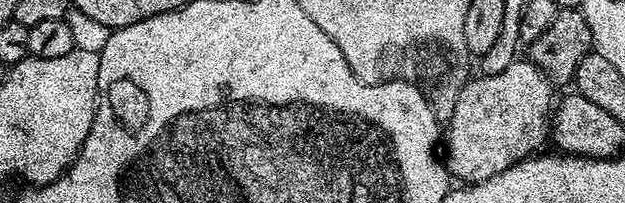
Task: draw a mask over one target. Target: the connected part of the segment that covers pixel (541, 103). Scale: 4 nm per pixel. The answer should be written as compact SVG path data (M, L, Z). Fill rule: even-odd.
M516 59L505 67L505 71L497 71L497 75L472 76L456 93L455 109L445 125L448 174L459 183L488 181L493 179L493 175L501 175L501 171L538 154L542 150L539 148L549 141L549 122L553 112L551 92L553 86L550 79L530 59Z

